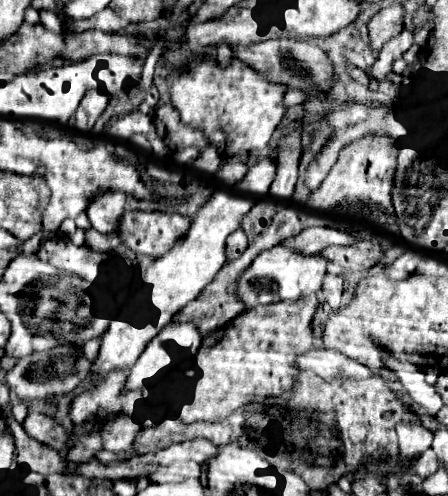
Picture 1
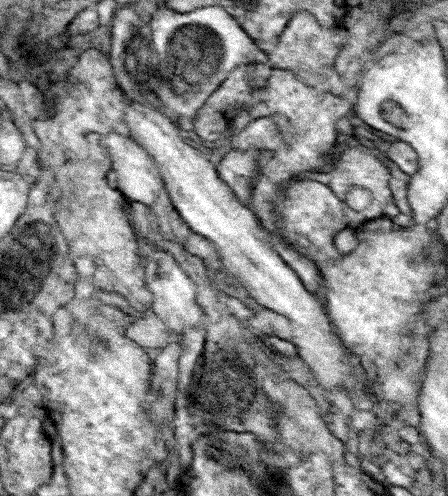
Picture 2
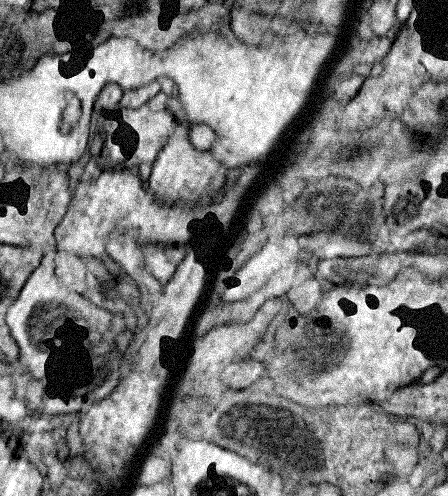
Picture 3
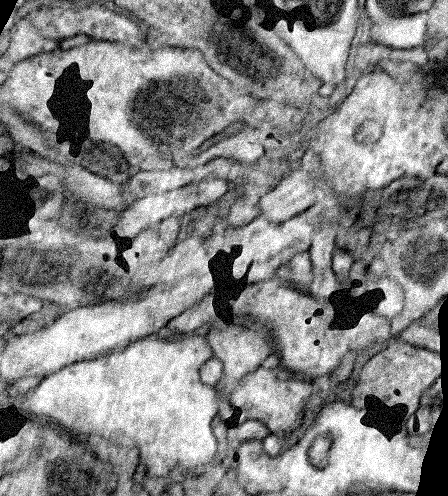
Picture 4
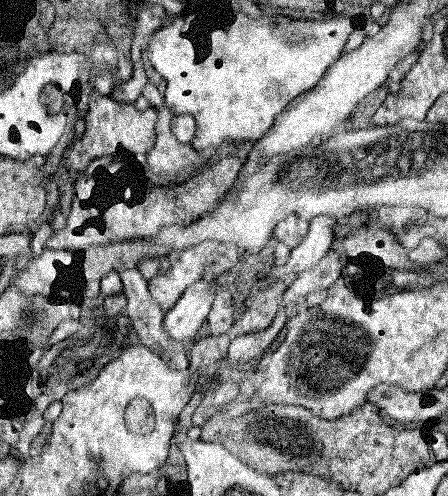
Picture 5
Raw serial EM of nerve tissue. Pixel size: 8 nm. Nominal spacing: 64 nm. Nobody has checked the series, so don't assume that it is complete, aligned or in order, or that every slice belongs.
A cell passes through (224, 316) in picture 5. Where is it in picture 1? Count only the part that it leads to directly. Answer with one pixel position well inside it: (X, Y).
(237, 243)

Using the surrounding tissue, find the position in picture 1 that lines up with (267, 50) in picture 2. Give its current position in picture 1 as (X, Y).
(26, 237)

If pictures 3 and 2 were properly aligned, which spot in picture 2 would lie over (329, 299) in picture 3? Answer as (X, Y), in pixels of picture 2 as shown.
(140, 353)

